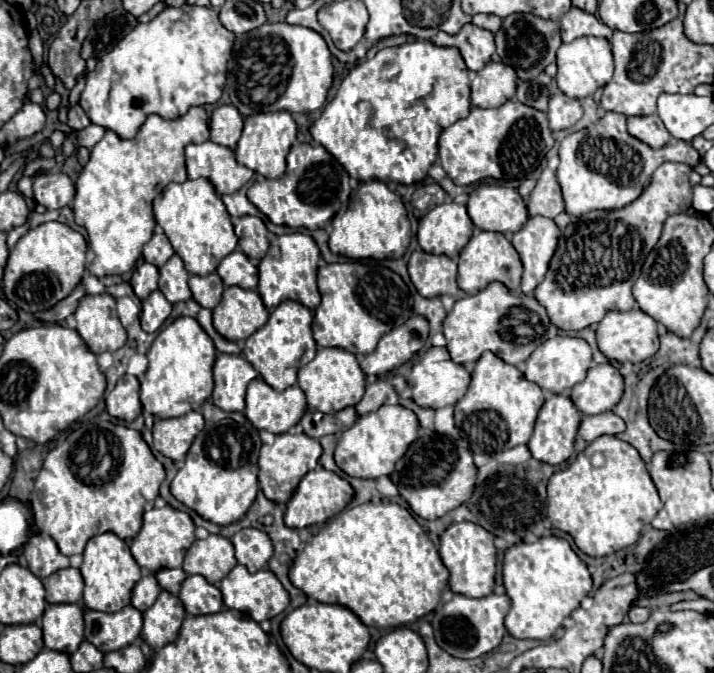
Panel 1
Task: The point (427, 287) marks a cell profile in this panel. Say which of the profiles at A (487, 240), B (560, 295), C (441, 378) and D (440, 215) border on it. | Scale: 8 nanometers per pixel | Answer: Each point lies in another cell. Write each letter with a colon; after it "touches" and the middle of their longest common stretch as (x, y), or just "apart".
A: touches (456, 276)
B: apart
C: apart
D: touches (436, 253)

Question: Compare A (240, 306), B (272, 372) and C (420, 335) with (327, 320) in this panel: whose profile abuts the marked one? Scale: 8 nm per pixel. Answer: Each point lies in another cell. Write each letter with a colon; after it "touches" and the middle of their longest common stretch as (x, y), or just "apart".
A: apart
B: touches (312, 330)
C: touches (386, 333)

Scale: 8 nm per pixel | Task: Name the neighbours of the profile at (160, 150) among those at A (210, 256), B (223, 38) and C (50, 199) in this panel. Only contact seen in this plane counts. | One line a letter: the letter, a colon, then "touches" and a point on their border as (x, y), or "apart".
A: touches (158, 195)
B: touches (145, 120)
C: touches (74, 193)

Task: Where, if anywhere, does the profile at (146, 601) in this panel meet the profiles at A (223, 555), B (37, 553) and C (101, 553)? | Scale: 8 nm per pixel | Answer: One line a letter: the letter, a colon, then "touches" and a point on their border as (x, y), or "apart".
A: apart
B: apart
C: touches (133, 588)

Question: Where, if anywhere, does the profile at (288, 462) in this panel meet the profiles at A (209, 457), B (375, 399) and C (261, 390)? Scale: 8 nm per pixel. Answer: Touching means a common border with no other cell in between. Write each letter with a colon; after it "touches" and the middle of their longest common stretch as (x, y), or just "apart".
A: touches (258, 467)
B: apart
C: touches (283, 432)

